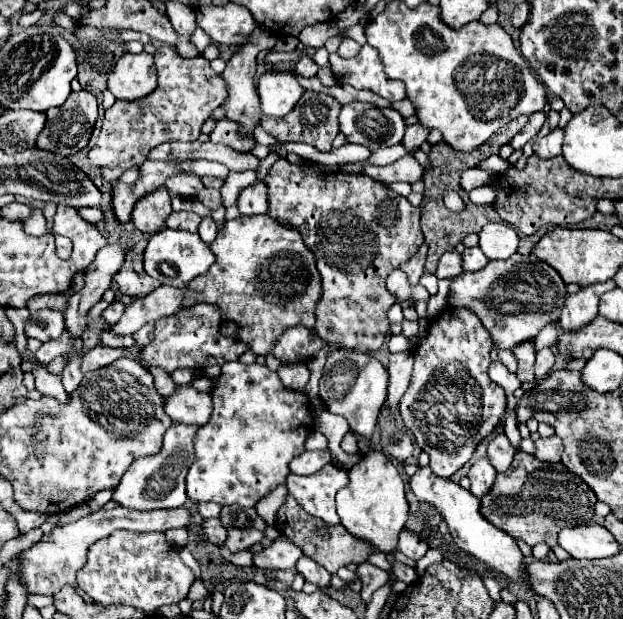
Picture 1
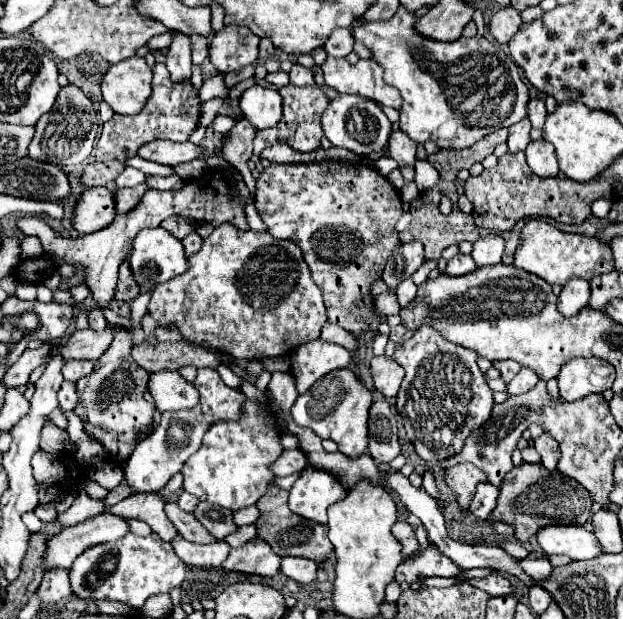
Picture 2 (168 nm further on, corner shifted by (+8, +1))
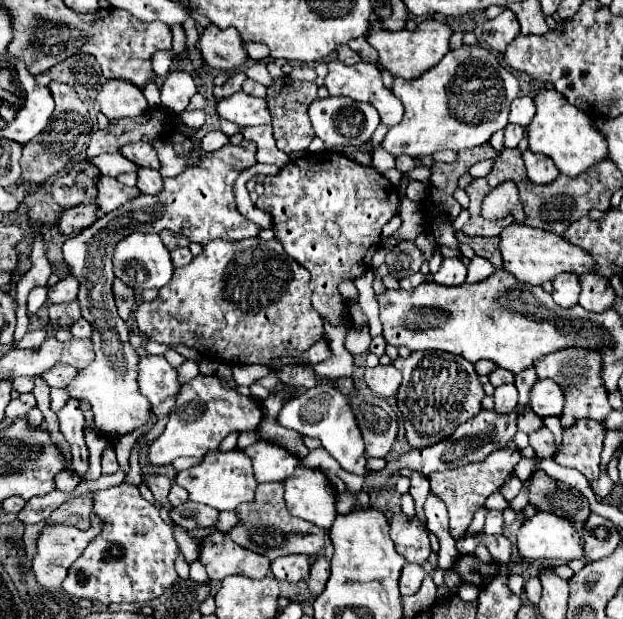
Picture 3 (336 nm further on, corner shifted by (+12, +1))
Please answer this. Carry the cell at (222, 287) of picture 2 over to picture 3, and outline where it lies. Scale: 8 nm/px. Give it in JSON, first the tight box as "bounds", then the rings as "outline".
{"bounds":[134,237,324,369],"outline":[[[250,237],[250,239],[244,239],[244,241],[220,241],[220,239],[214,239],[210,243],[204,245],[202,253],[196,255],[188,265],[184,267],[178,267],[174,271],[174,277],[168,285],[164,285],[160,291],[158,291],[158,297],[150,303],[142,303],[138,305],[134,317],[136,317],[136,325],[138,329],[150,339],[150,341],[158,341],[158,343],[166,343],[166,345],[174,345],[174,343],[184,343],[186,347],[198,351],[202,357],[210,357],[210,359],[218,359],[218,361],[228,361],[232,365],[236,363],[258,363],[258,365],[266,365],[268,369],[280,369],[284,365],[300,365],[300,357],[304,353],[304,349],[312,347],[316,341],[320,341],[324,337],[324,323],[320,319],[320,315],[314,311],[312,307],[312,289],[310,289],[310,273],[300,267],[292,257],[288,257],[280,245],[280,241],[276,239],[270,239],[270,241],[262,241],[258,237]]]}

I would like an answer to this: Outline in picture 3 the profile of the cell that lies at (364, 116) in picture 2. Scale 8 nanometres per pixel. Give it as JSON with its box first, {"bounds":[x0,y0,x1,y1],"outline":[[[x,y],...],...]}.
{"bounds":[308,97,380,149],"outline":[[[326,97],[326,99],[316,99],[308,107],[308,115],[314,127],[316,137],[324,141],[324,149],[336,149],[336,147],[346,147],[346,145],[360,145],[368,141],[374,133],[374,129],[380,125],[380,115],[376,109],[368,103],[352,101],[350,97]]]}

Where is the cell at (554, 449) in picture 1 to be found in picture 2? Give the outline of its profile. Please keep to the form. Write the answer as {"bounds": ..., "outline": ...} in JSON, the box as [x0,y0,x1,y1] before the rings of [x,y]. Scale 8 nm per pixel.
{"bounds":[534,433,560,469],"outline":[[[544,433],[544,435],[540,435],[538,439],[534,439],[534,447],[536,447],[536,451],[540,453],[540,457],[542,457],[542,465],[546,467],[546,469],[556,469],[556,465],[558,465],[558,459],[560,459],[560,449],[558,449],[558,443],[556,443],[556,439],[552,439],[548,433]]]}

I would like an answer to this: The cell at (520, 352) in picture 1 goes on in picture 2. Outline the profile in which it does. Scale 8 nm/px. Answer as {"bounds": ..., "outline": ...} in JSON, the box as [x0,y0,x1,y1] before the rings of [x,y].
{"bounds":[492,361,520,383],"outline":[[[494,361],[492,365],[500,371],[500,377],[502,377],[506,383],[510,383],[510,381],[516,377],[516,373],[520,371],[520,365],[518,365],[516,361]]]}

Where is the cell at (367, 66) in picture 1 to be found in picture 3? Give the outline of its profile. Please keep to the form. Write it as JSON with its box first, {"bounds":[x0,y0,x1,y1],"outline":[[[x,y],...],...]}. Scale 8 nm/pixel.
{"bounds":[324,61,404,127],"outline":[[[328,61],[328,75],[324,79],[324,85],[328,87],[330,95],[344,95],[344,97],[352,97],[354,101],[366,101],[366,103],[374,105],[378,109],[378,113],[380,113],[382,123],[386,123],[390,127],[396,125],[402,119],[404,105],[402,105],[400,99],[396,99],[392,95],[390,89],[384,87],[378,65],[364,63],[364,61],[358,61],[356,65],[344,65],[340,61]]]}

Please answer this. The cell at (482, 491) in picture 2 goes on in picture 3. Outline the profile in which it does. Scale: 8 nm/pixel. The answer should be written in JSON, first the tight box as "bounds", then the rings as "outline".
{"bounds":[484,509,502,535],"outline":[[[486,509],[486,525],[484,525],[484,533],[490,535],[502,535],[502,511],[496,509]]]}

